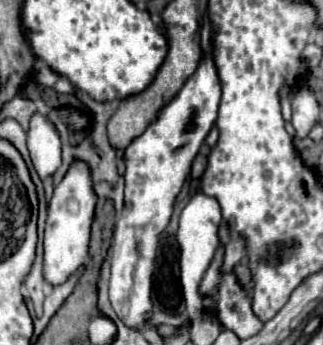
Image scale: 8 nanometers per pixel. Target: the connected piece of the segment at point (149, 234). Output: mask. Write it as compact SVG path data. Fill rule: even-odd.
M206 54L178 96L158 112L156 122L126 148L126 198L114 228L110 258L110 302L126 326L142 328L152 314L150 274L154 274L154 246L158 246L158 234L170 222L174 198L190 176L192 160L218 116L218 102L218 70L212 54Z

